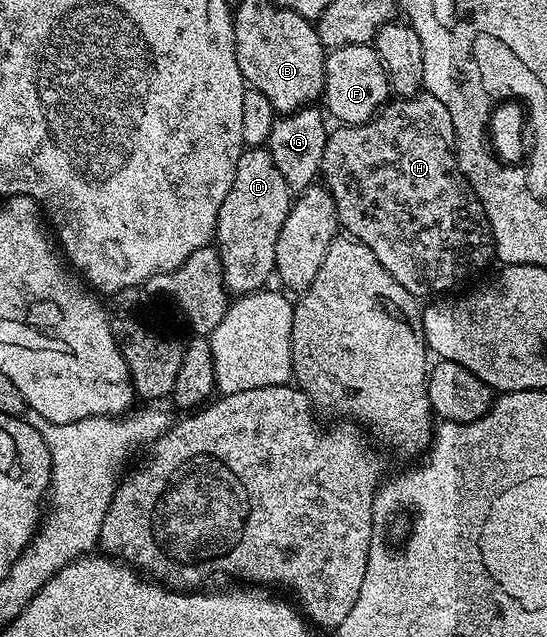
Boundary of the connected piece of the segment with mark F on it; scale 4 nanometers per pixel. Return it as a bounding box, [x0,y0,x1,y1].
[323,44,390,125]

